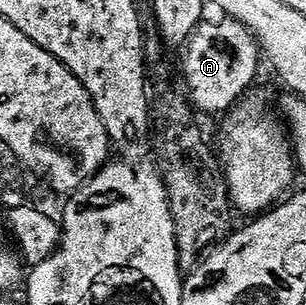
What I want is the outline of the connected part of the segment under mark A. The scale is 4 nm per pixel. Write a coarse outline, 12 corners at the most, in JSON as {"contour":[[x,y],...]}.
{"contour":[[232,17],[183,51],[197,111],[224,114],[253,89],[262,53]]}

